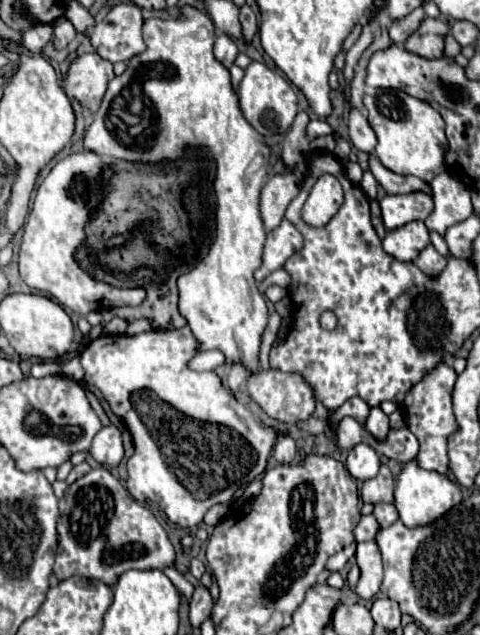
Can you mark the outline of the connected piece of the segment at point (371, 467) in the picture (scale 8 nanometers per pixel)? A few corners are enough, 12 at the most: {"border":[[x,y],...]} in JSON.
{"border":[[357,444],[347,458],[353,478],[365,482],[379,472],[379,456]]}

